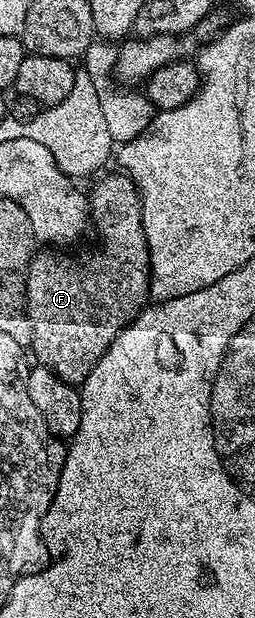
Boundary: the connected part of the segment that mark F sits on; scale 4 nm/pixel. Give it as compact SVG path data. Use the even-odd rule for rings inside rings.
M106 175L94 188L89 188L90 217L93 230L98 230L102 251L91 259L72 259L68 253L42 249L34 255L26 273L25 312L30 318L32 351L39 364L47 367L65 383L80 385L88 373L104 357L116 337L147 306L150 299L150 254L142 224L142 201L129 175Z

